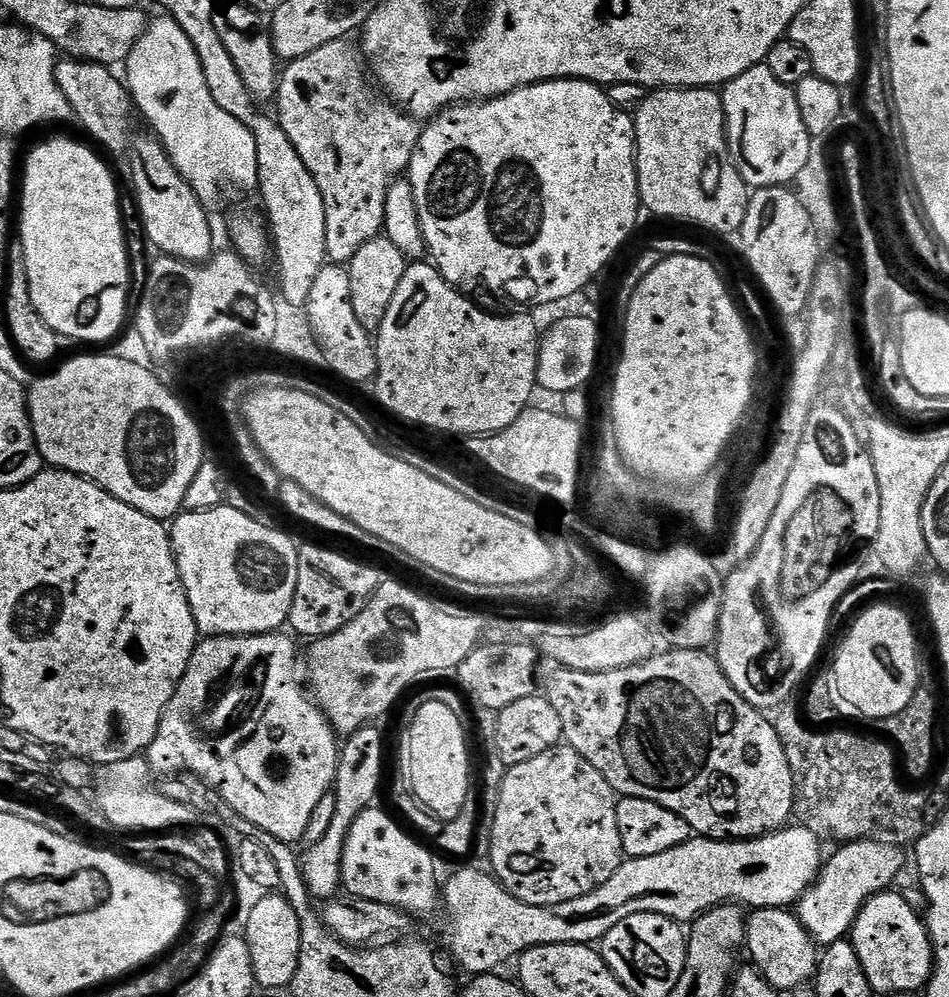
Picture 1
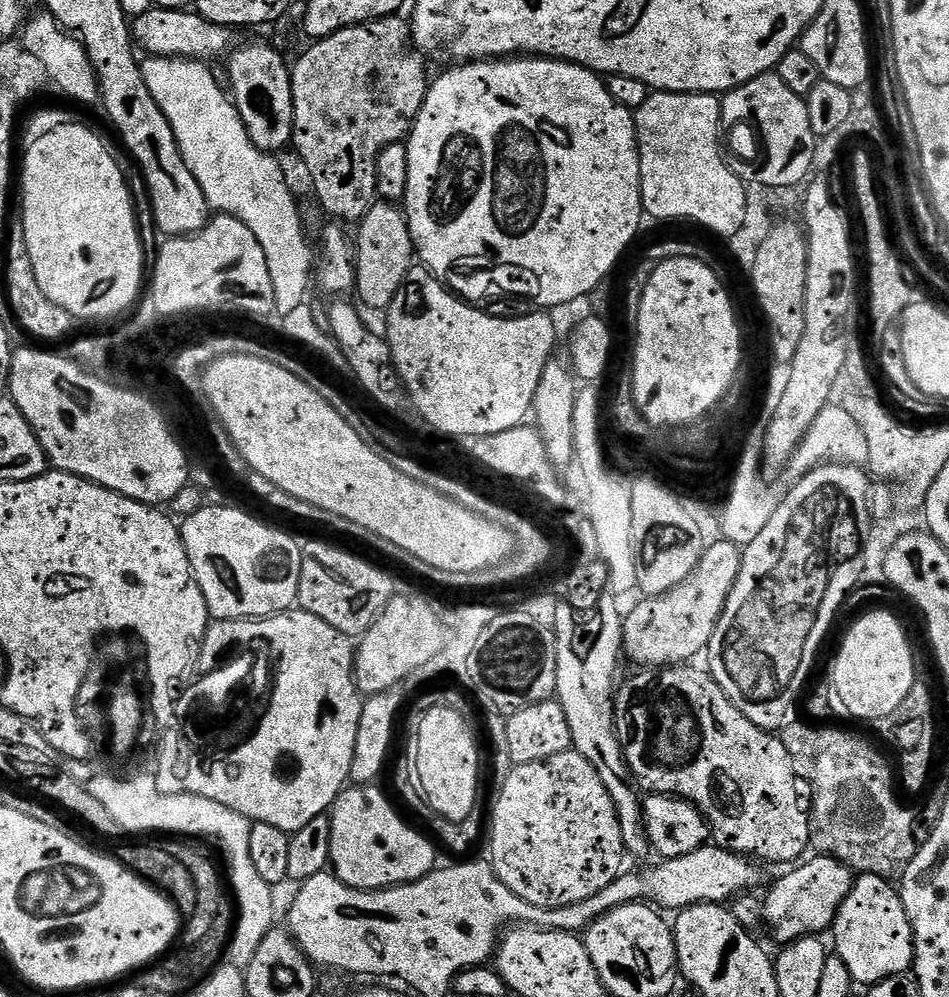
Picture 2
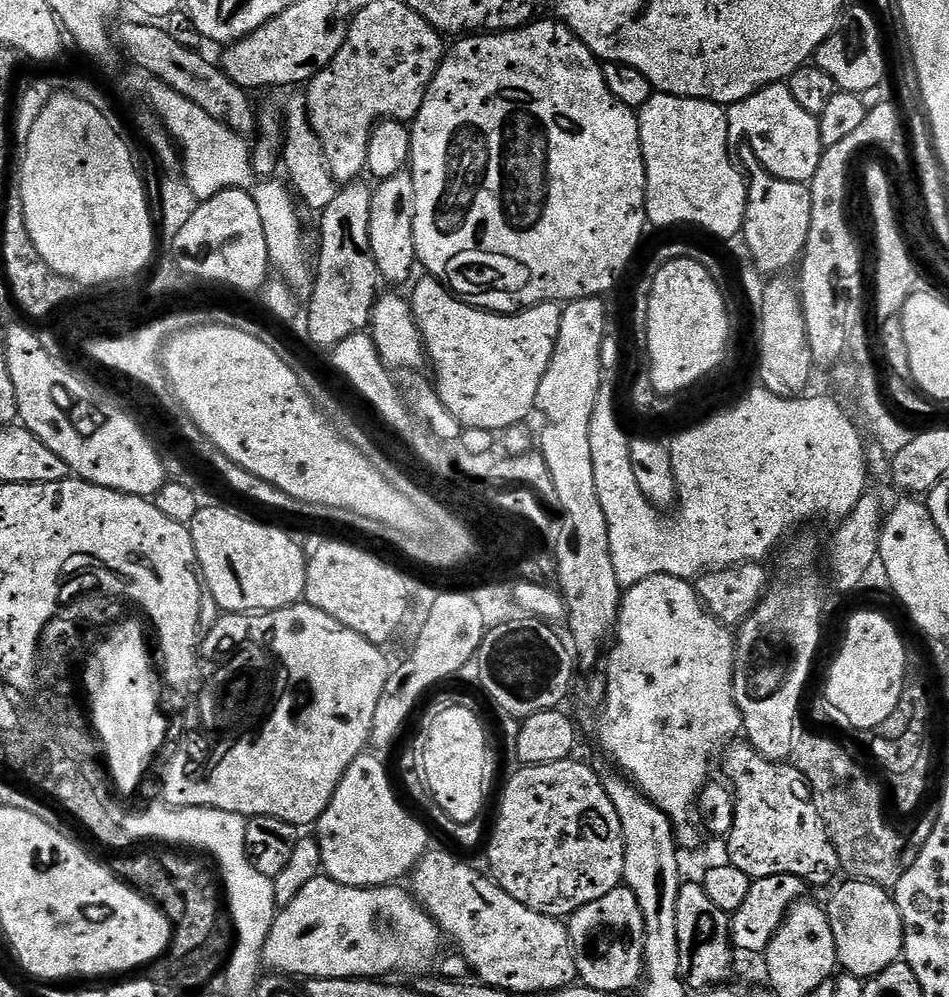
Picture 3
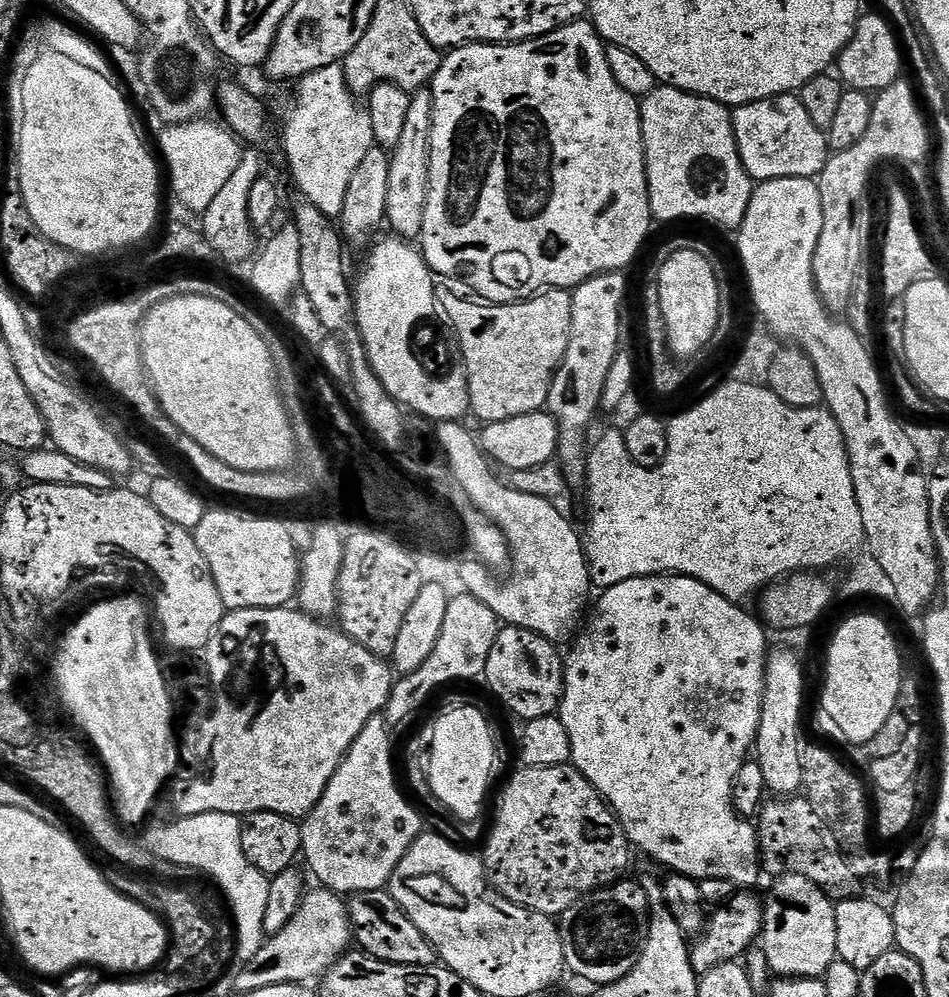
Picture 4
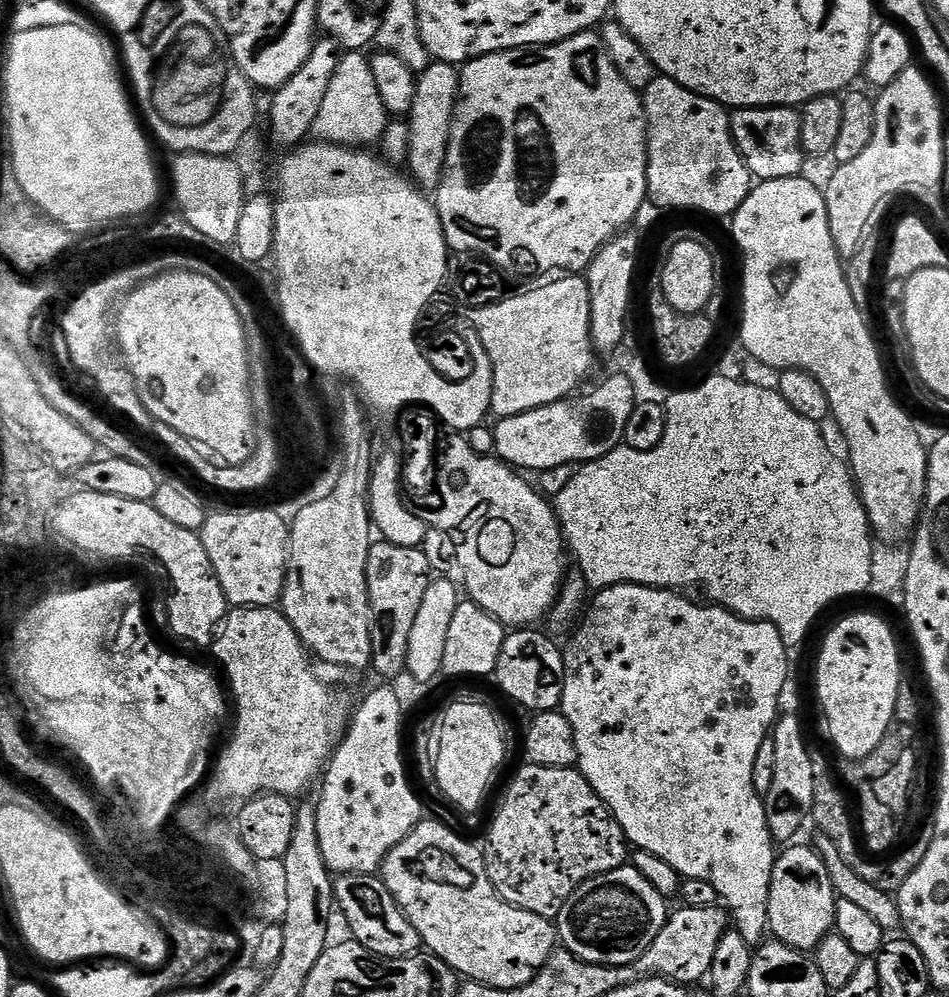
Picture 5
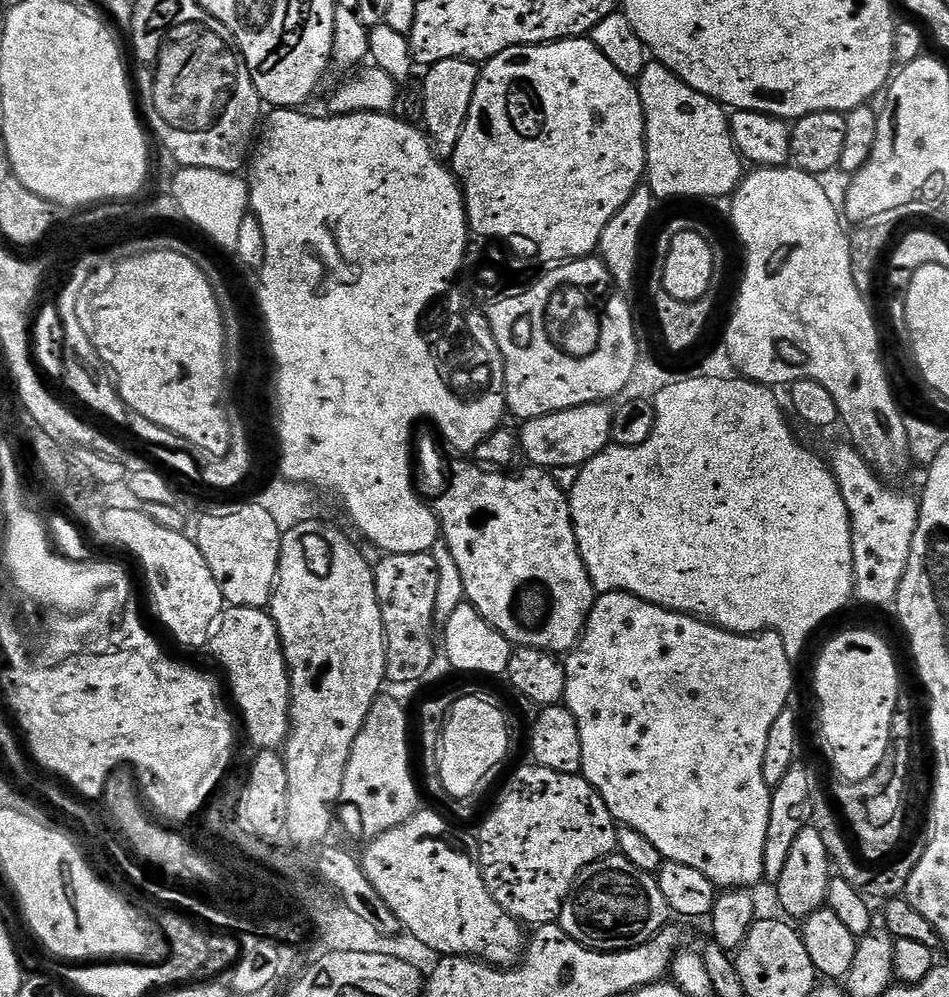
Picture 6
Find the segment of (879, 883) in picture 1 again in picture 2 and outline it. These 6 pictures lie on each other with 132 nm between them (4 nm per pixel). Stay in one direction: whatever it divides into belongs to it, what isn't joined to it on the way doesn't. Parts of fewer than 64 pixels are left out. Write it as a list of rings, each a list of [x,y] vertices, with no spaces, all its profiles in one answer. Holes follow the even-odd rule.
[[[816,854],[813,860],[807,860],[789,867],[785,871],[788,873],[773,882],[768,897],[765,895],[762,900],[763,923],[766,928],[768,924],[773,938],[780,946],[793,944],[804,937],[819,937],[822,932],[827,933],[854,883],[852,869],[833,856]]]

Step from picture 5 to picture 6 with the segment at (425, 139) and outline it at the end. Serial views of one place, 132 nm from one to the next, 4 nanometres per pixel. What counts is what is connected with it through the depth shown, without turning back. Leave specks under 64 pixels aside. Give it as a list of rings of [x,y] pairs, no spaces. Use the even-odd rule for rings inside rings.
[[[446,58],[442,62],[431,65],[422,79],[425,86],[425,116],[422,127],[428,134],[436,155],[451,158],[458,146],[458,138],[462,138],[462,130],[466,126],[466,114],[470,114],[470,102],[474,98],[476,83],[480,77],[481,65],[470,60]]]

